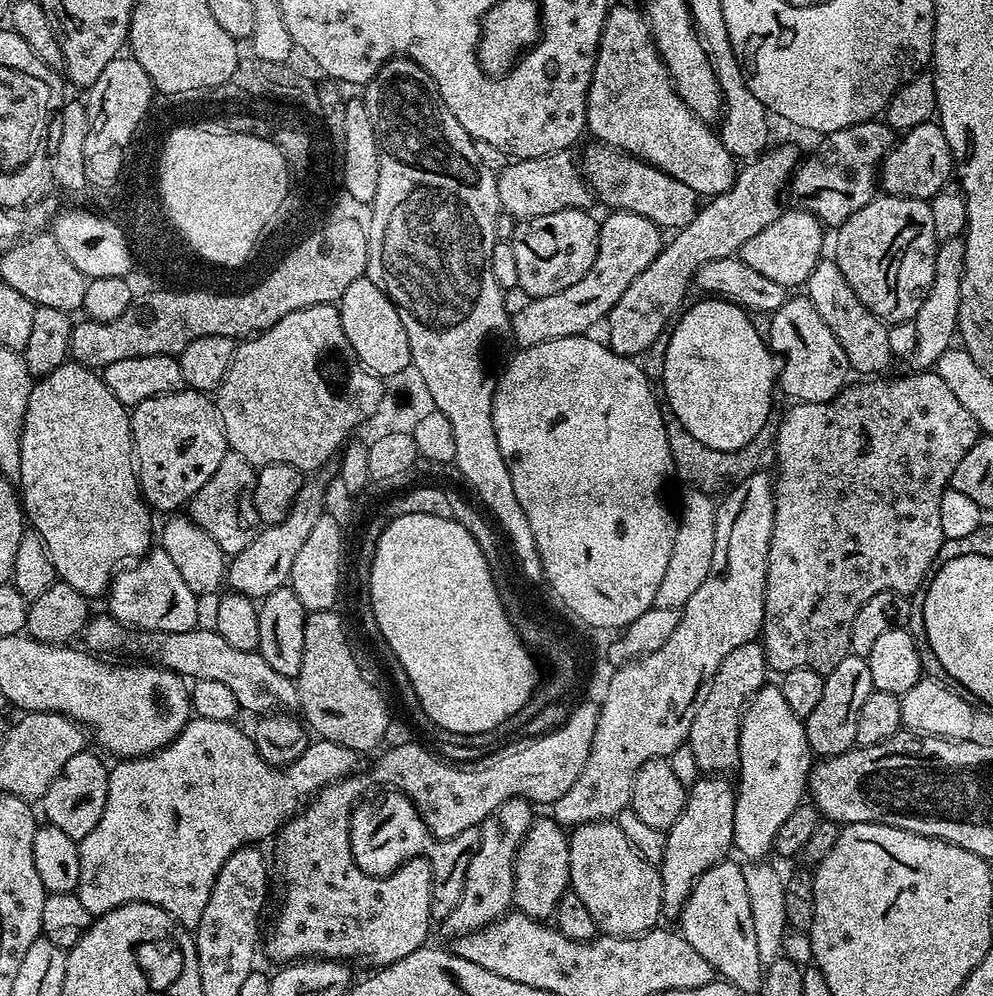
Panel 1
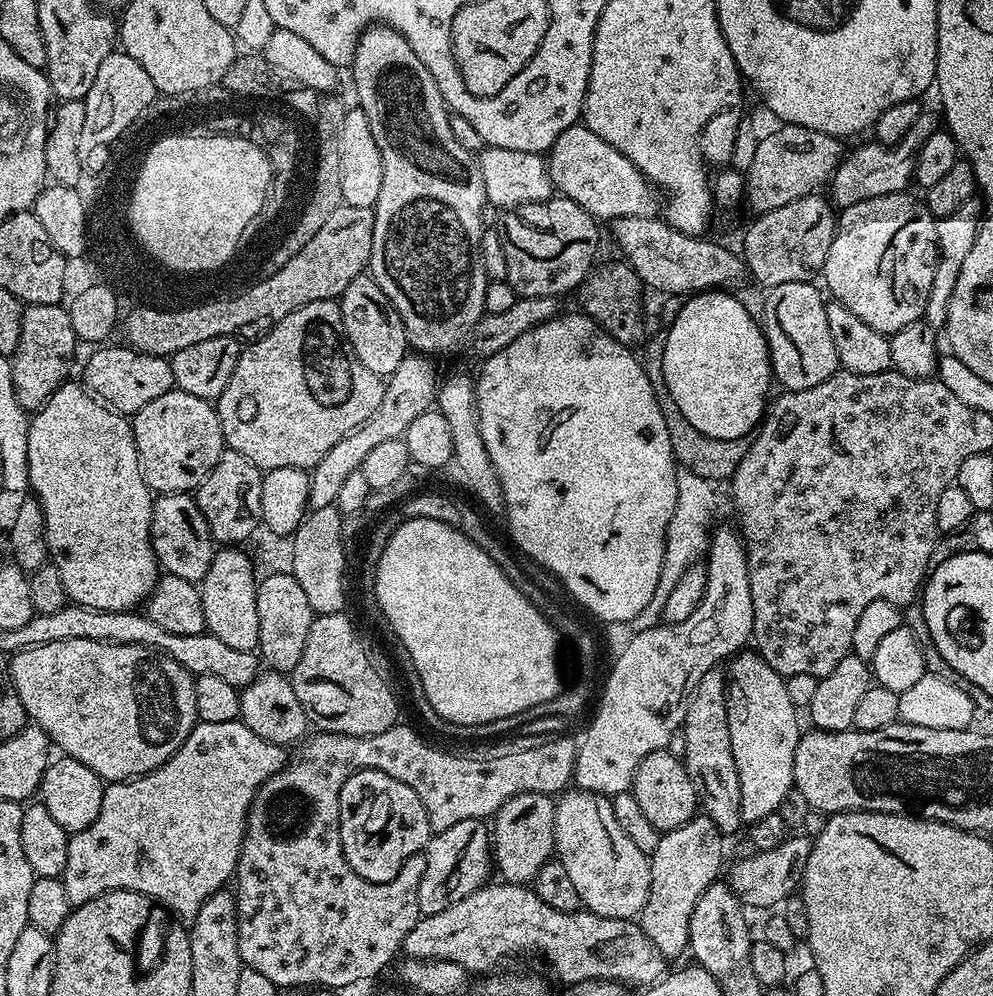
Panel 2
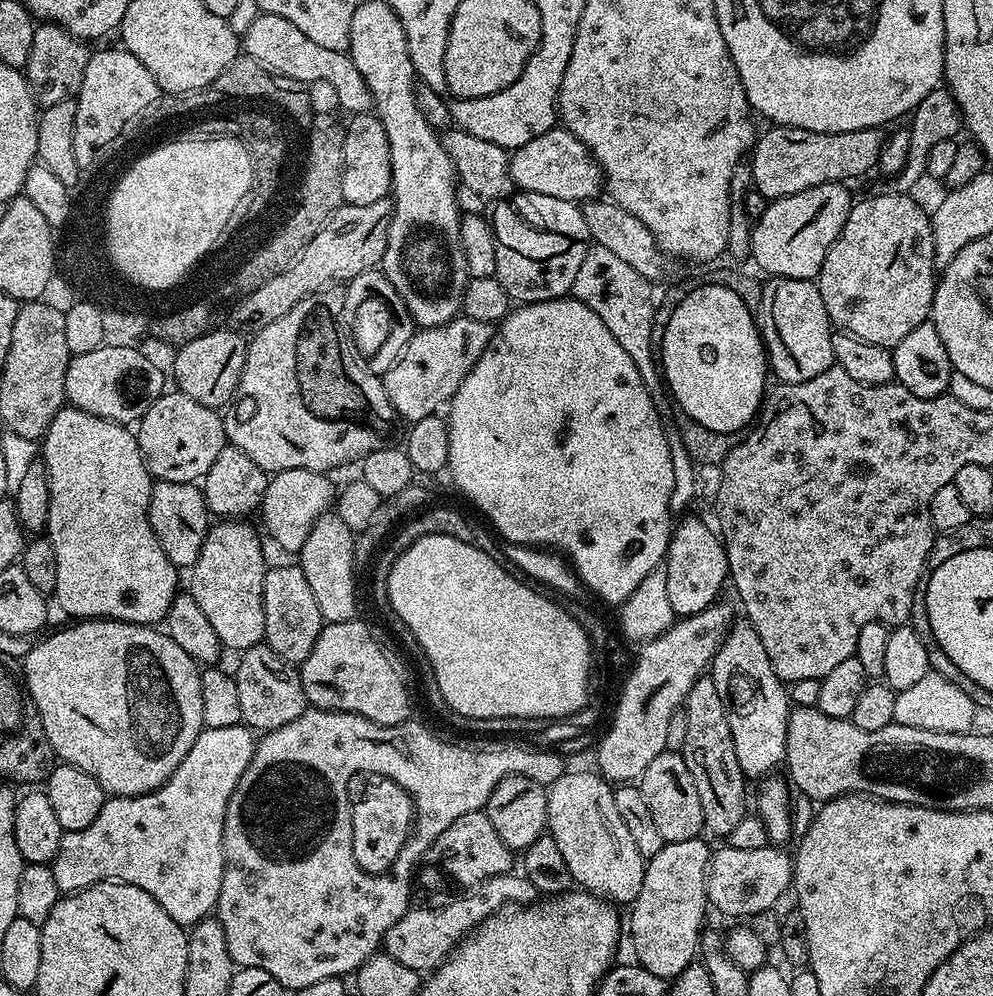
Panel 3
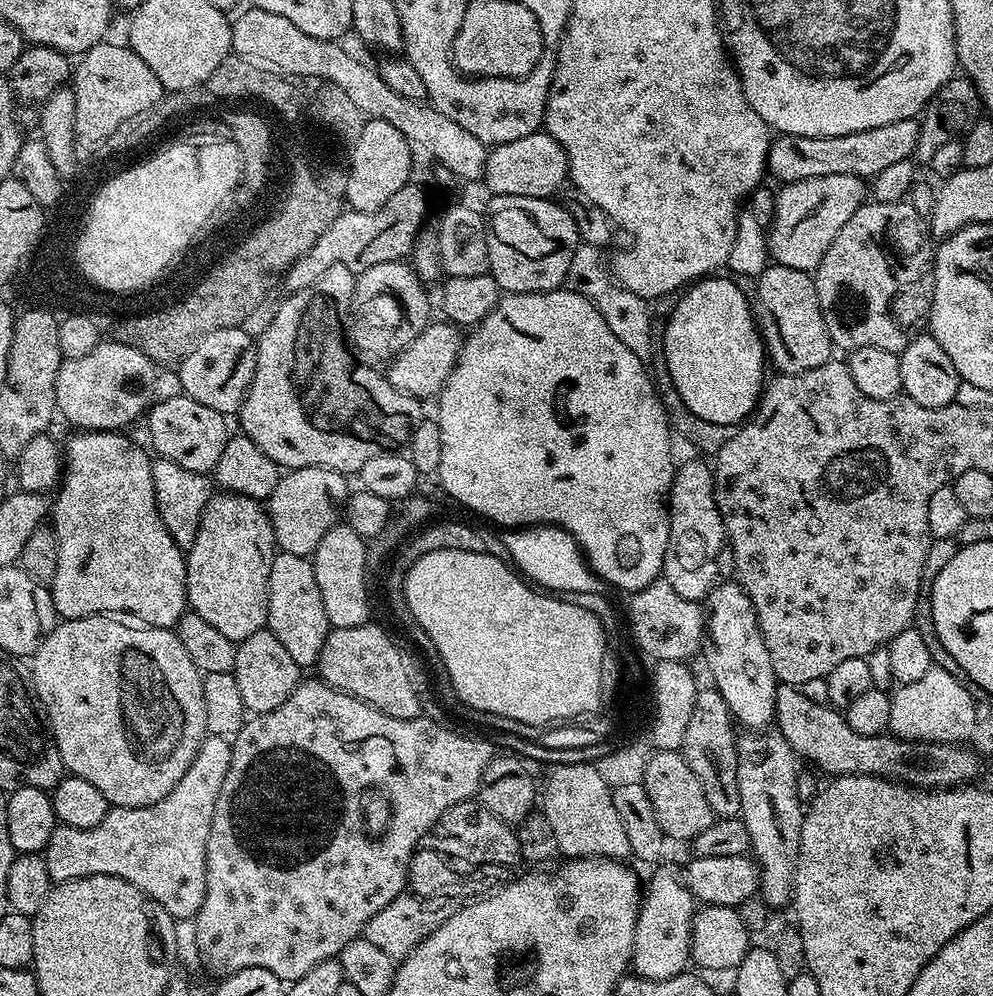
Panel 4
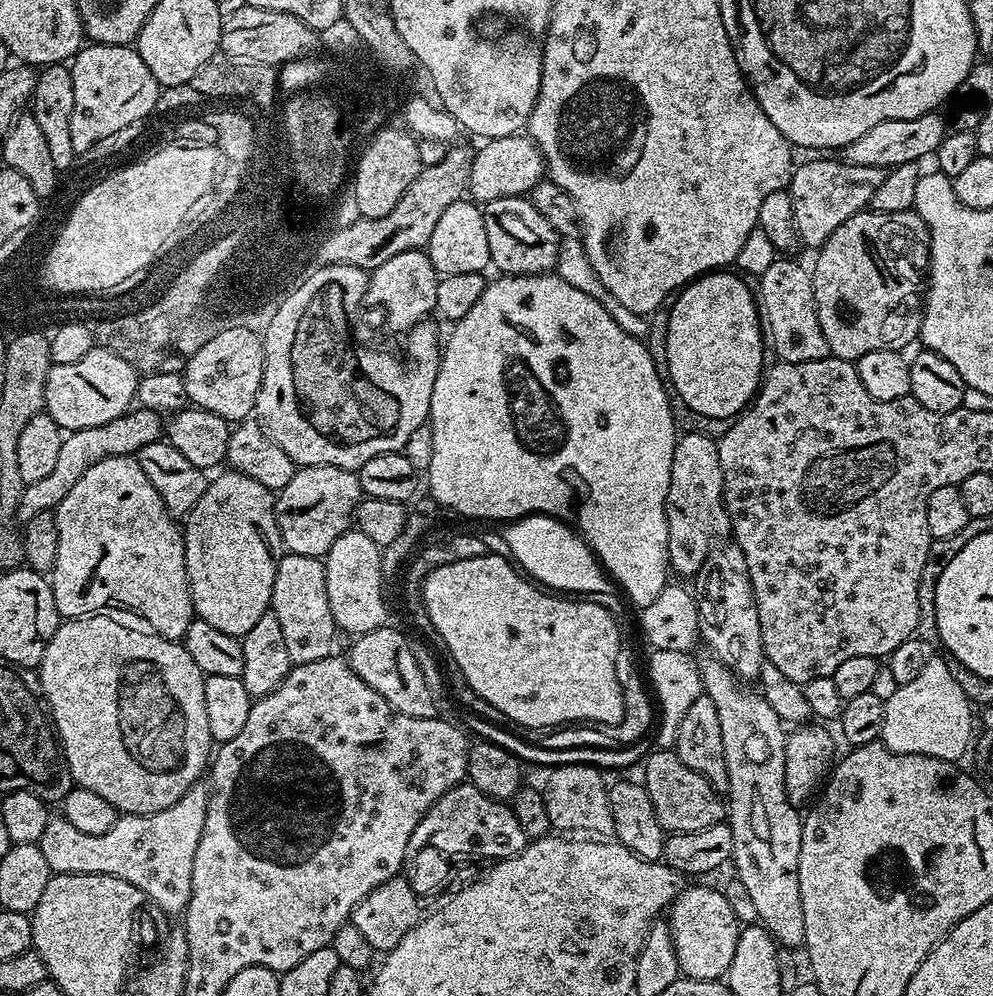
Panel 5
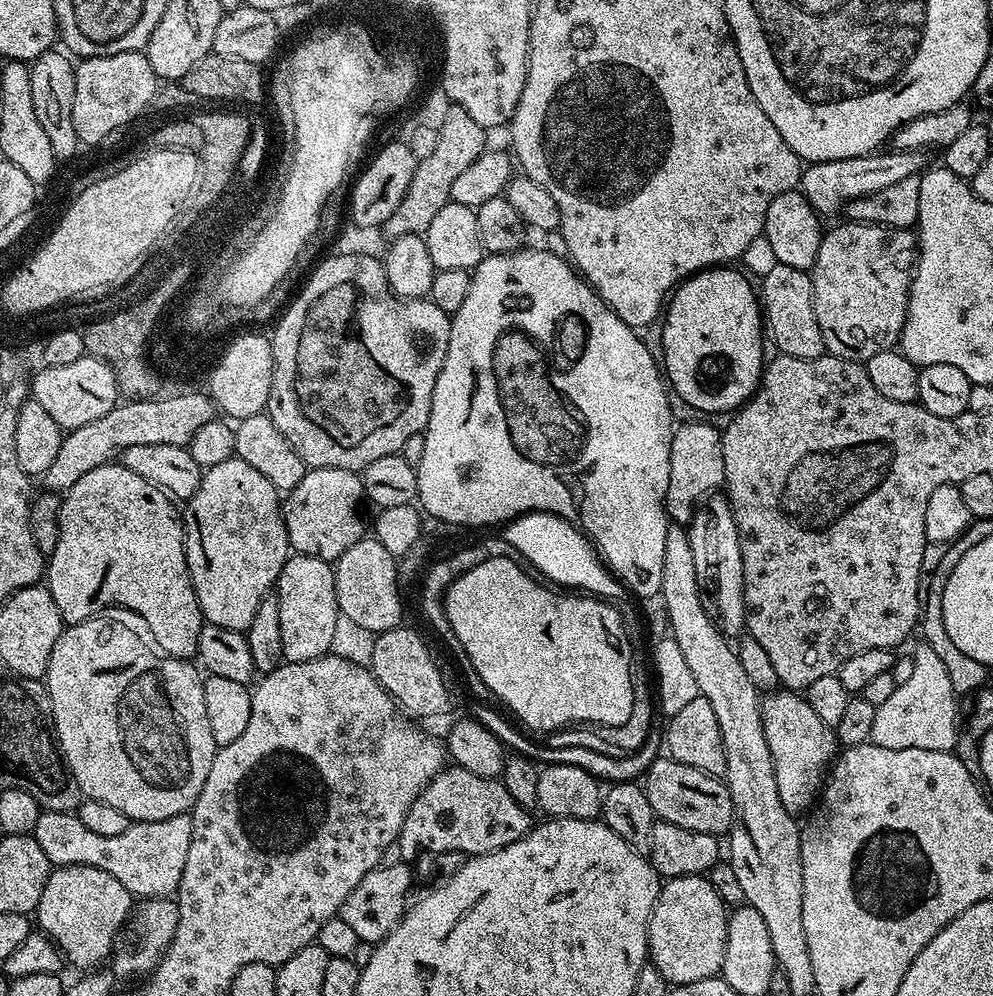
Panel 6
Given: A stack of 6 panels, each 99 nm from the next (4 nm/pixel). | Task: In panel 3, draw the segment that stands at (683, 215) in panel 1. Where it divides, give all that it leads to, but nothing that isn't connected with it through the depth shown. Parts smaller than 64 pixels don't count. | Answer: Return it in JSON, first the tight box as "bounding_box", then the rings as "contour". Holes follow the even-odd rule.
{"bounding_box":[508,126,605,202],"contour":[[[563,126],[554,127],[546,134],[526,142],[526,146],[515,149],[508,162],[508,173],[519,191],[550,194],[550,198],[577,202],[597,199],[605,183],[600,163],[592,157],[592,151]]]}

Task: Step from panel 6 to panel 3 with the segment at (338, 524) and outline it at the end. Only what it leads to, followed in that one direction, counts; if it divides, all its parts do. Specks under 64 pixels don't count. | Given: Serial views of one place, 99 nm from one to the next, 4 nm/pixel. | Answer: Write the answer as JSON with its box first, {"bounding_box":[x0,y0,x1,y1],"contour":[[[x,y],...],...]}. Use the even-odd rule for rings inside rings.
{"bounding_box":[259,470,334,553],"contour":[[[282,470],[269,479],[264,501],[260,503],[259,515],[264,515],[263,531],[272,535],[272,540],[284,552],[299,553],[306,542],[314,522],[329,511],[334,504],[334,488],[329,477],[322,472],[310,470]]]}

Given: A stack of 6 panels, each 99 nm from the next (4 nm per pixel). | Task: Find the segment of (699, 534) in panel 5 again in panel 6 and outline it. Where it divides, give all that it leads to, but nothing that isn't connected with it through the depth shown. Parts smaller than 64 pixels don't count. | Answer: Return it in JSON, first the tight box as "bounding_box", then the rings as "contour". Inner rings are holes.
{"bounding_box":[664,422,724,526],"contour":[[[680,422],[673,427],[670,442],[670,482],[666,486],[664,510],[673,525],[684,526],[705,496],[715,493],[724,482],[721,429],[709,424]]]}

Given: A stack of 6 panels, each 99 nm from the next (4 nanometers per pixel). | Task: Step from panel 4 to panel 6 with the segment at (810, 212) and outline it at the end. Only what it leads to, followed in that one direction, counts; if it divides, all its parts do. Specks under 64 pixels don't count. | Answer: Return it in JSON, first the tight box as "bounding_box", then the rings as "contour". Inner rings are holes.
{"bounding_box":[802,149,925,218],"contour":[[[898,149],[877,150],[869,156],[858,158],[838,158],[830,162],[808,164],[802,172],[802,191],[821,217],[828,218],[831,212],[843,209],[852,200],[866,194],[874,194],[885,186],[895,186],[897,182],[911,176],[920,176],[925,171],[923,151]]]}

